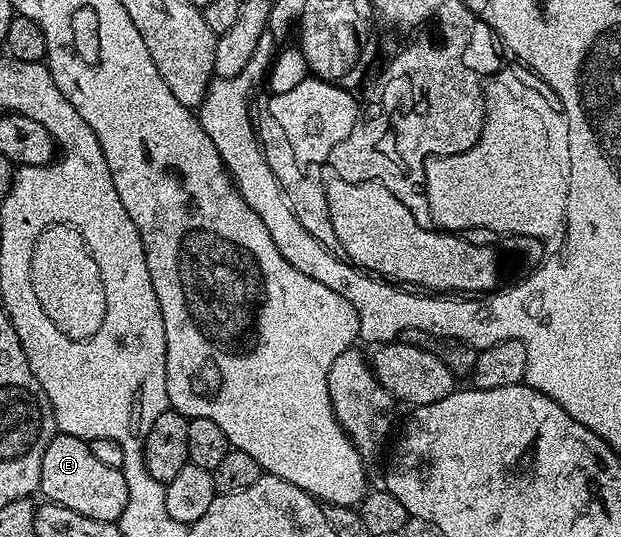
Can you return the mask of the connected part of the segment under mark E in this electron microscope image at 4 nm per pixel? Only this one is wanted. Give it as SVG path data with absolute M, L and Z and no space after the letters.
M56 434L45 450L38 491L43 492L44 501L60 504L69 510L77 510L77 514L85 514L85 518L98 520L118 521L127 501L127 487L122 471L100 462L93 455L88 441L62 434Z

